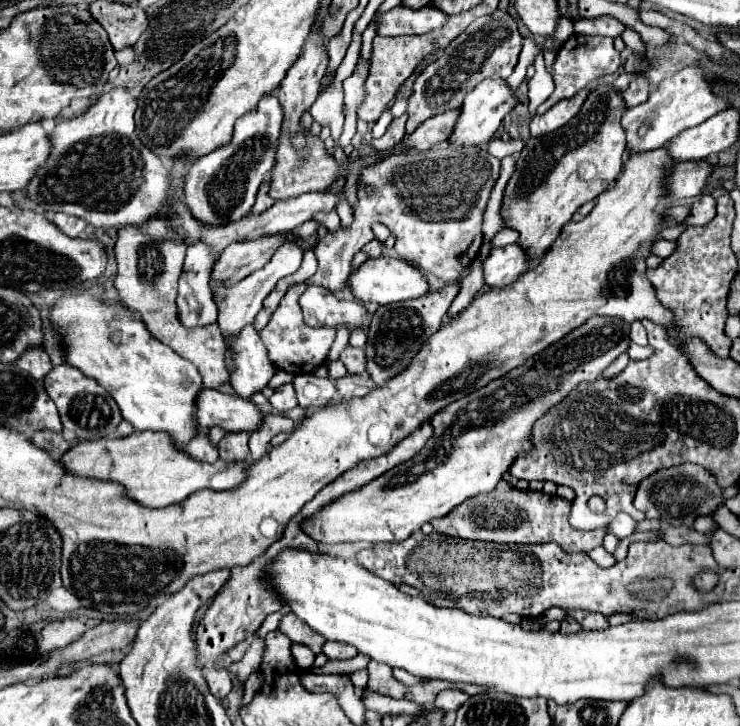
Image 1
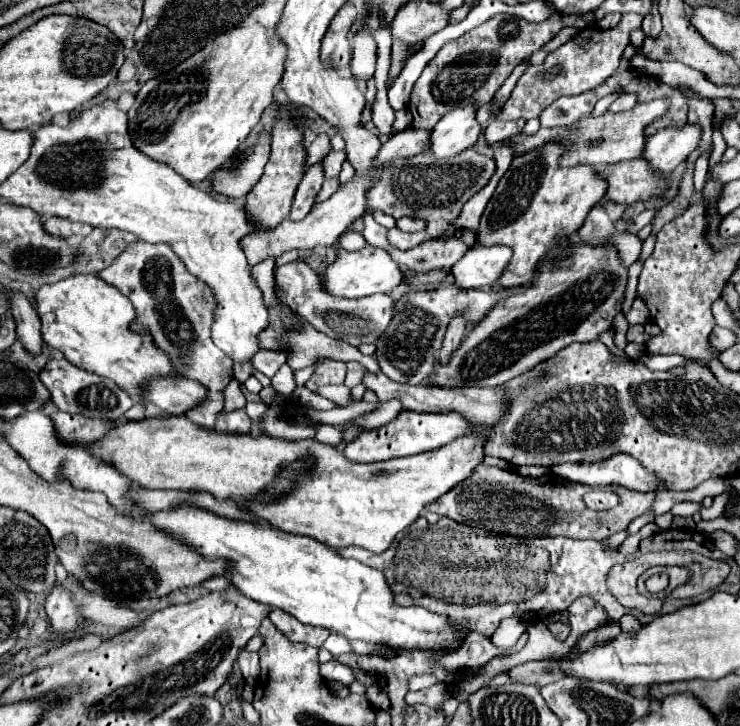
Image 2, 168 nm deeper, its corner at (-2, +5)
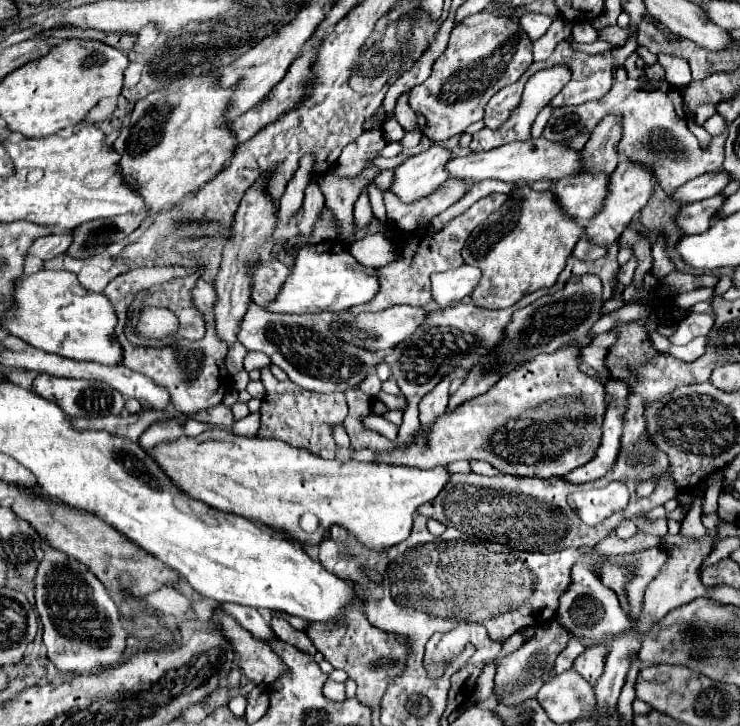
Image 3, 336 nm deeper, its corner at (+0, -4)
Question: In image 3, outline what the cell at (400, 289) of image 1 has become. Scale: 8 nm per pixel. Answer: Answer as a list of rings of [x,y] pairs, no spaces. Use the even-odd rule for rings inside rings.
[[[322,241],[298,249],[294,265],[286,283],[280,287],[274,303],[266,307],[272,313],[320,313],[320,311],[346,311],[354,305],[370,301],[378,291],[378,277],[372,269],[356,263],[342,241]]]

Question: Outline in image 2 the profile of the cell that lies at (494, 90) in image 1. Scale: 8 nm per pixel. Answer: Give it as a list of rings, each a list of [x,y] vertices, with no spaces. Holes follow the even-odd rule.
[[[460,106],[442,116],[430,138],[430,152],[444,160],[460,154],[476,144],[482,134],[482,124],[476,120],[478,106]]]

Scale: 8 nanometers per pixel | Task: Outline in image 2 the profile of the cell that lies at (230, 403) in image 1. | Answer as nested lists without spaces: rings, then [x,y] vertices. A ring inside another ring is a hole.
[[[156,378],[148,382],[148,394],[144,398],[170,416],[184,416],[188,410],[200,406],[206,394],[208,390],[200,382],[188,378]]]

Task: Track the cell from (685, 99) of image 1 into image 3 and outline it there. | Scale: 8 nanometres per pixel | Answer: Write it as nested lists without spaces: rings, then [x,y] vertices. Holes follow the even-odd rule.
[[[544,137],[532,139],[532,141],[516,141],[508,143],[490,151],[482,153],[470,153],[466,157],[456,157],[446,163],[446,171],[452,179],[462,179],[462,181],[484,181],[484,179],[500,179],[500,181],[538,181],[538,179],[552,179],[558,181],[566,175],[576,175],[580,171],[580,151],[568,149],[568,145],[548,141]]]

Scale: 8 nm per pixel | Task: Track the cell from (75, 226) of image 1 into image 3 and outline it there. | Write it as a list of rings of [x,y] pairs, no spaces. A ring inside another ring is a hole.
[[[48,235],[48,237],[40,237],[32,243],[28,255],[32,257],[38,257],[42,261],[48,261],[48,259],[54,259],[56,255],[64,253],[72,243],[72,237],[70,235]]]

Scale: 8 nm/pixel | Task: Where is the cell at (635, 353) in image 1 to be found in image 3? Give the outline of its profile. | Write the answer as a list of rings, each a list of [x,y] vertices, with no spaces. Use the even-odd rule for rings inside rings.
[[[610,381],[610,383],[606,383],[606,391],[610,391],[610,395],[612,395],[612,407],[604,415],[602,443],[600,443],[594,459],[590,459],[590,463],[564,475],[572,483],[586,483],[586,481],[600,479],[602,475],[606,475],[612,469],[612,465],[618,457],[620,435],[622,435],[622,413],[624,413],[626,399],[628,399],[628,387],[624,383]]]

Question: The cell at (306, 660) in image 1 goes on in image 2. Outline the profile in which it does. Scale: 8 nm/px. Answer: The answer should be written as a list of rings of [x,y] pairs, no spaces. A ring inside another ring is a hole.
[[[334,658],[330,662],[326,662],[326,664],[320,664],[320,674],[328,682],[340,682],[344,686],[350,686],[352,680],[356,680],[354,674],[352,674],[352,670],[346,668],[346,666],[342,666],[342,662],[338,662]]]

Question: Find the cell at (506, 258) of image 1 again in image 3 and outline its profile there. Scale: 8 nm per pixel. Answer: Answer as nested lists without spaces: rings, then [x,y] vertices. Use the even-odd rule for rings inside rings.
[[[462,265],[452,271],[434,273],[432,281],[432,301],[436,301],[442,309],[464,301],[480,279],[480,269],[472,265]]]

